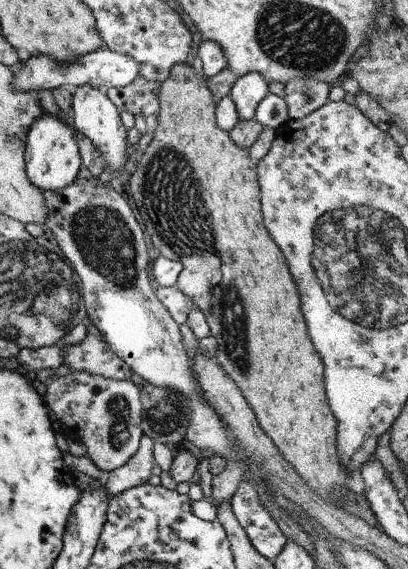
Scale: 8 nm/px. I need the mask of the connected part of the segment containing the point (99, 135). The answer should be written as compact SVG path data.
M87 84L77 86L72 93L71 109L74 129L89 139L93 147L97 149L99 156L103 157L105 166L109 164L113 169L121 169L127 159L124 153L126 129L120 122L120 113L106 93Z

